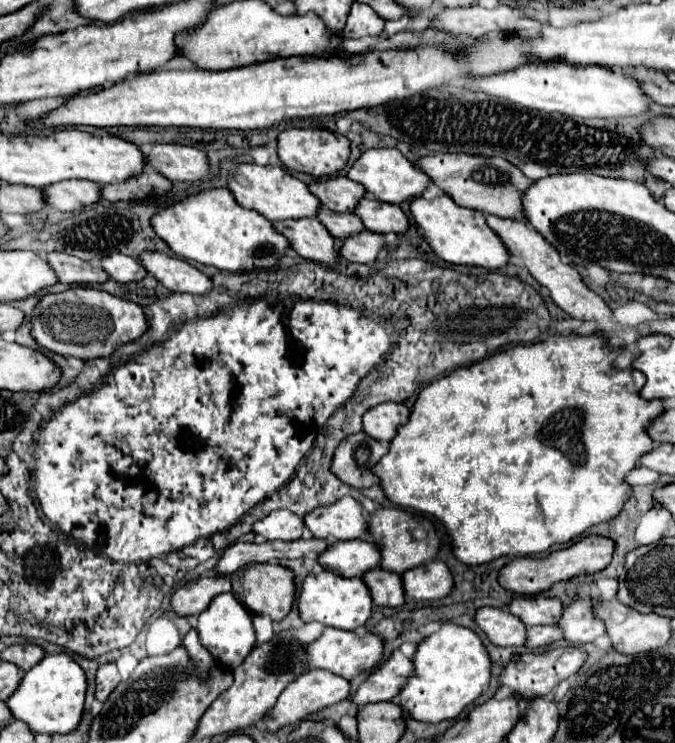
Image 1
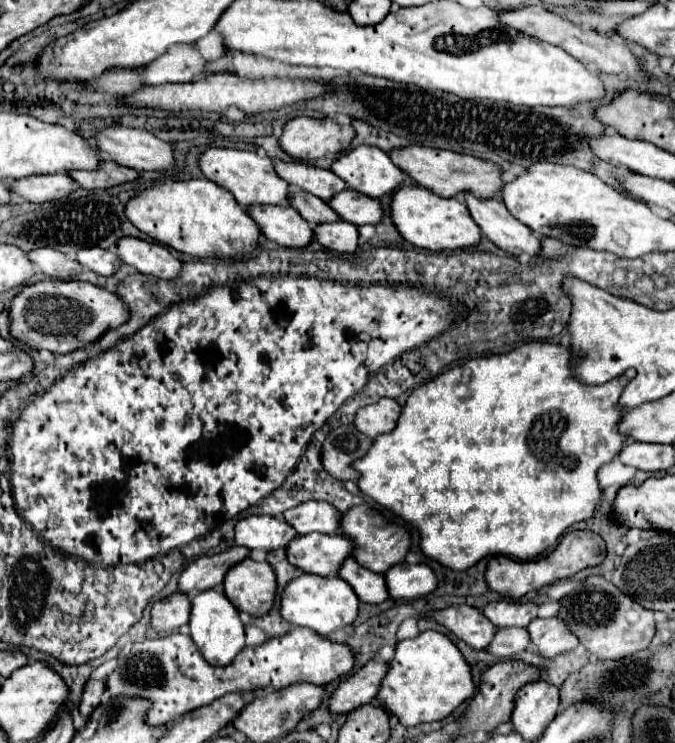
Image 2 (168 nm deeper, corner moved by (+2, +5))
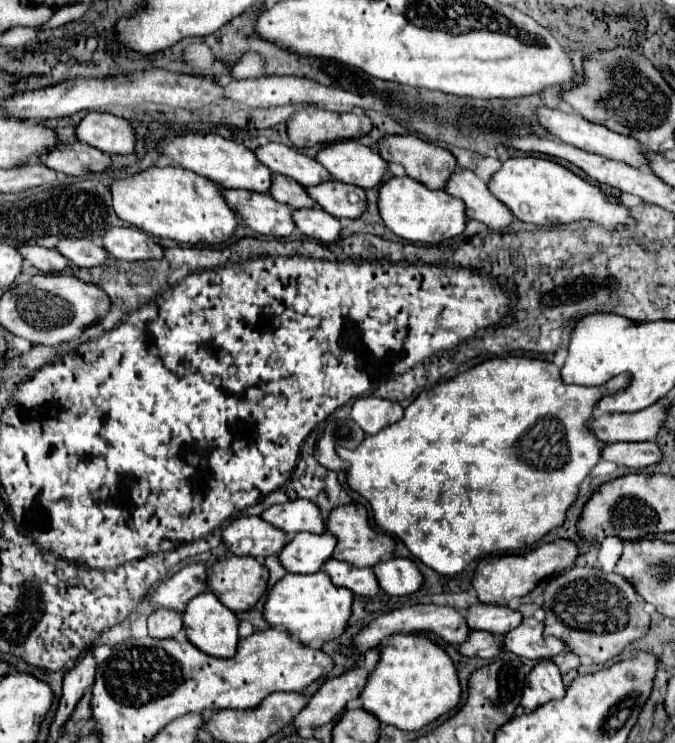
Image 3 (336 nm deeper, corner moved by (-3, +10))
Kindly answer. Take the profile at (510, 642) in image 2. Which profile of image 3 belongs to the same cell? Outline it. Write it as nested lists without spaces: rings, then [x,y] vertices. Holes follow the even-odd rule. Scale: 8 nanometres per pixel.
[[[472,631],[464,643],[456,645],[458,653],[464,657],[480,657],[480,659],[494,659],[502,653],[502,645],[498,637],[484,631]]]

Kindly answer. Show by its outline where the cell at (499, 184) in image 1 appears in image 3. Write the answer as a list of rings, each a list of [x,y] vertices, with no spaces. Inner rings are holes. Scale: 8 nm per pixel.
[[[386,135],[378,141],[378,153],[386,163],[400,163],[406,169],[408,177],[424,183],[428,189],[444,189],[444,183],[456,169],[456,159],[450,151],[434,147],[414,135]]]

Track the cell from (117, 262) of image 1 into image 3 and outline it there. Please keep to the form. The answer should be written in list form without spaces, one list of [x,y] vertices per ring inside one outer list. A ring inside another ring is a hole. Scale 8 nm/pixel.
[[[62,239],[56,251],[76,267],[96,267],[108,261],[108,253],[88,239]]]

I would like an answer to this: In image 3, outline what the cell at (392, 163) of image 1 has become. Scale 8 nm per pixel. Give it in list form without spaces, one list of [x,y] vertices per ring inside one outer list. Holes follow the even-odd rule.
[[[338,141],[318,151],[316,161],[328,169],[332,179],[372,189],[382,183],[382,177],[388,169],[388,163],[374,153],[370,147],[356,141]]]

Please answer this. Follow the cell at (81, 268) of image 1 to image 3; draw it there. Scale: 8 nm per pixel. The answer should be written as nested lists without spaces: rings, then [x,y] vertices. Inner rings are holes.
[[[38,245],[20,247],[18,253],[20,253],[28,263],[32,263],[36,269],[40,269],[42,273],[60,273],[62,269],[66,269],[66,267],[70,265],[64,257],[60,257],[58,251],[44,249],[44,247],[38,247]]]

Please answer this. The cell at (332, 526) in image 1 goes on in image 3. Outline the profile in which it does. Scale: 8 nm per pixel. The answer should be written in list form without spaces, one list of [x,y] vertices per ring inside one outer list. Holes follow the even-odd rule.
[[[296,499],[282,505],[272,505],[260,515],[266,523],[282,529],[286,535],[294,535],[300,531],[306,533],[324,533],[320,525],[326,523],[318,505],[308,499]]]

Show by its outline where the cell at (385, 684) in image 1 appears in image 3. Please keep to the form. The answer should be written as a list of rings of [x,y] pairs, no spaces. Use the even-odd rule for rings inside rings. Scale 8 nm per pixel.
[[[350,669],[340,677],[326,679],[310,697],[306,707],[294,717],[294,727],[322,727],[340,715],[350,699],[356,699],[368,679],[366,669]]]

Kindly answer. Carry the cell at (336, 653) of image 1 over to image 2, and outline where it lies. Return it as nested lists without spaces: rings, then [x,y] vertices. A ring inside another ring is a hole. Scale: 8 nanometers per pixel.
[[[295,628],[283,636],[267,640],[261,646],[247,646],[227,666],[211,666],[203,660],[189,634],[169,634],[155,640],[135,642],[119,654],[119,666],[107,676],[111,696],[143,696],[153,702],[147,712],[147,724],[161,726],[183,714],[205,706],[229,692],[257,692],[267,686],[281,690],[291,682],[329,684],[345,676],[355,666],[355,652],[347,644],[319,638],[313,630]]]

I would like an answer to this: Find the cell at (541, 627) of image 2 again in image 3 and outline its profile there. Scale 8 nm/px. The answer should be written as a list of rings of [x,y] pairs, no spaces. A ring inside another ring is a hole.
[[[532,617],[524,619],[516,629],[502,637],[502,651],[510,651],[526,659],[550,659],[566,649],[562,641],[556,637],[544,637],[542,631],[542,623]]]

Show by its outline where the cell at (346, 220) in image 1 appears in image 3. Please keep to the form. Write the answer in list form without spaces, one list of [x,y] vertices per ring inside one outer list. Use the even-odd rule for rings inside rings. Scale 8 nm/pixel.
[[[272,175],[272,185],[270,185],[270,197],[274,197],[276,201],[282,201],[284,205],[292,207],[292,209],[302,209],[302,207],[312,207],[316,205],[304,191],[304,187],[300,187],[300,183],[292,181],[290,177],[284,175]]]

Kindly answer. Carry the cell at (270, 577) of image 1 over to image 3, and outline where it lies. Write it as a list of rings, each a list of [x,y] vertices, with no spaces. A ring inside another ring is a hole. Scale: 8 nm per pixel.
[[[226,555],[222,559],[216,559],[206,569],[206,575],[208,575],[206,577],[208,589],[234,613],[242,613],[242,611],[248,611],[250,607],[254,607],[256,601],[266,591],[266,583],[268,583],[268,569],[260,561],[256,561],[252,557]]]

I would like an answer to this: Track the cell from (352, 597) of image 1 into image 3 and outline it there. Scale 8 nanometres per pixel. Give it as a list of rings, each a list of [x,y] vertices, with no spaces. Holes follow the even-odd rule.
[[[322,571],[312,575],[284,575],[268,593],[264,609],[264,621],[270,627],[284,627],[300,643],[328,641],[344,633],[352,615],[352,593],[348,589],[332,585],[330,577]]]

